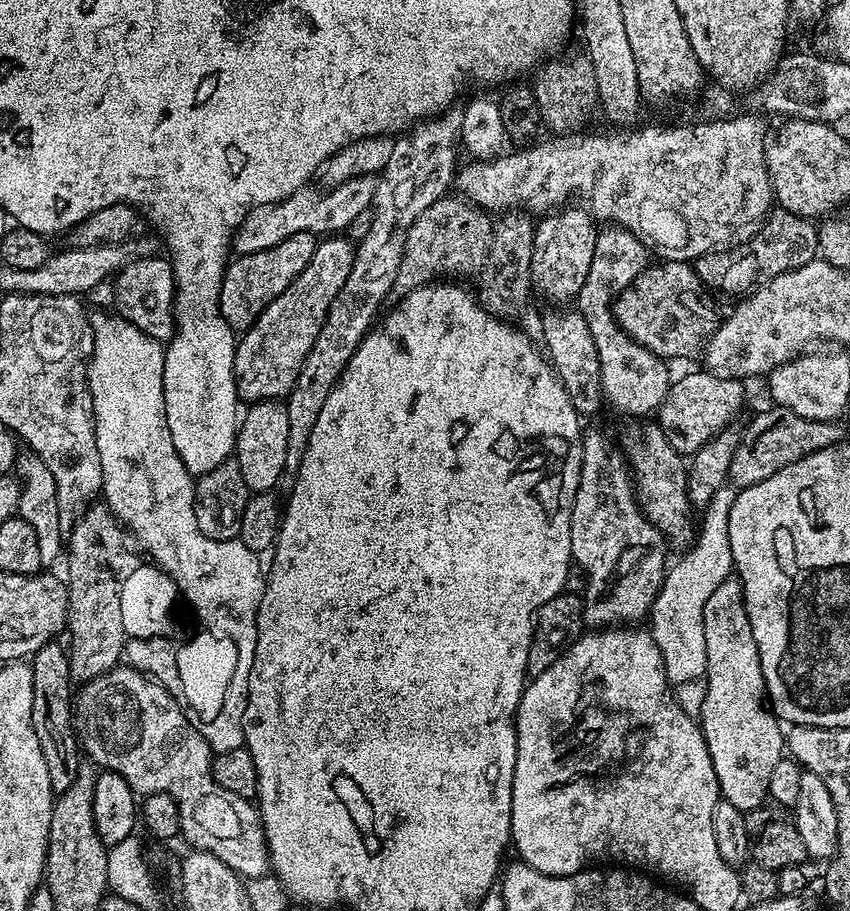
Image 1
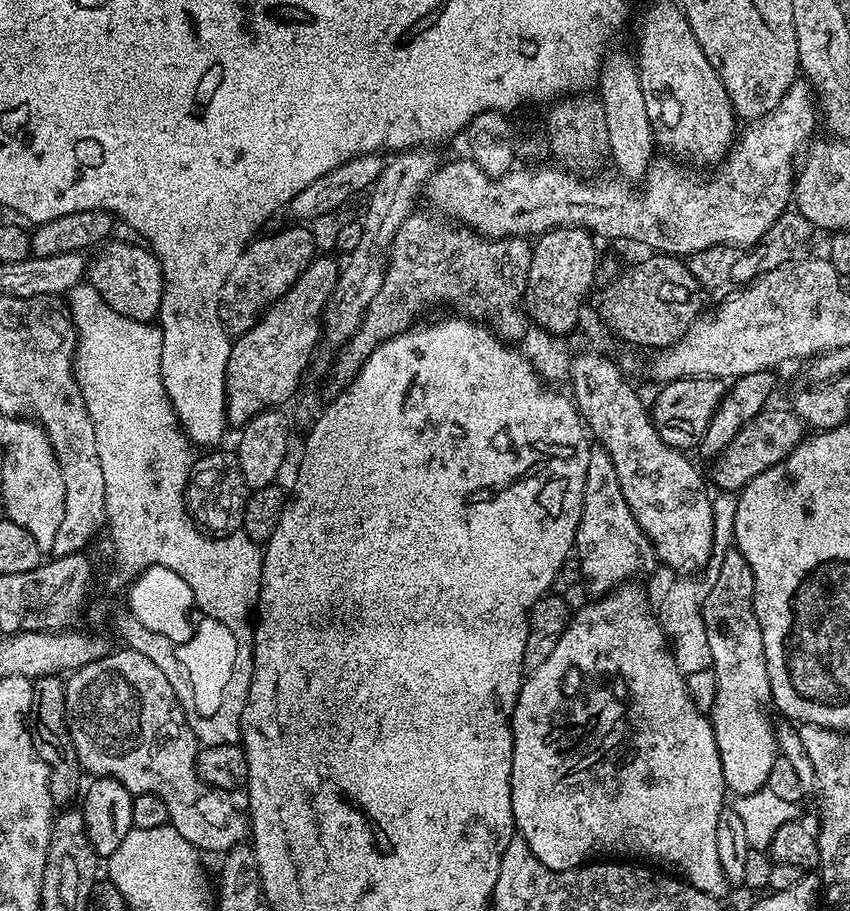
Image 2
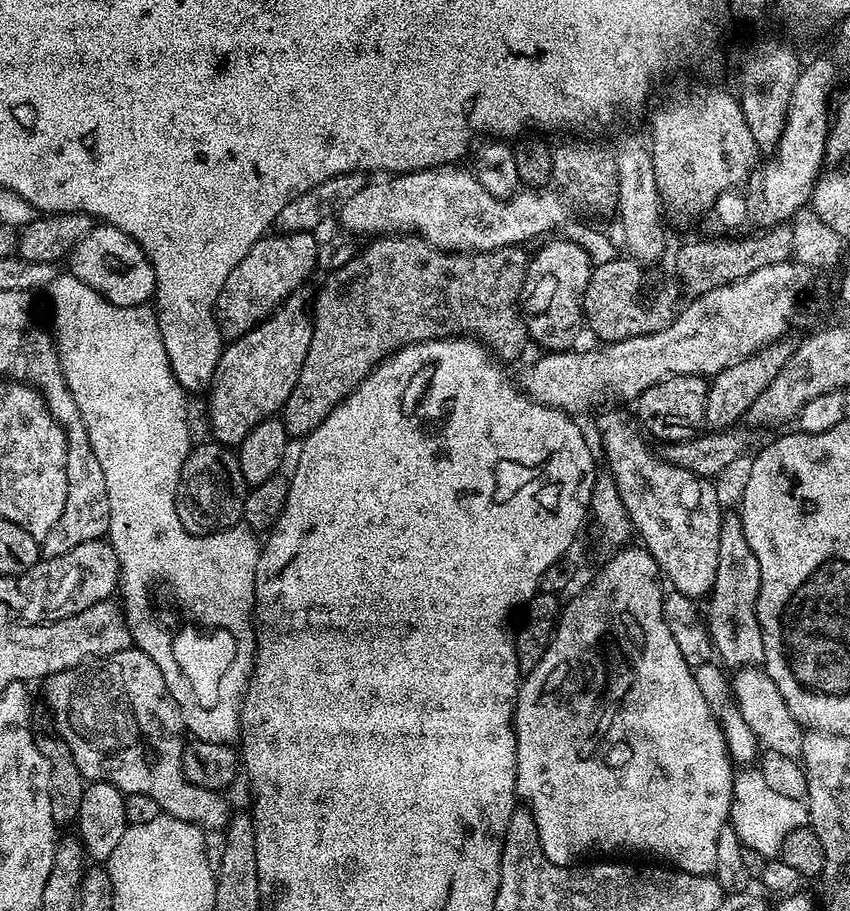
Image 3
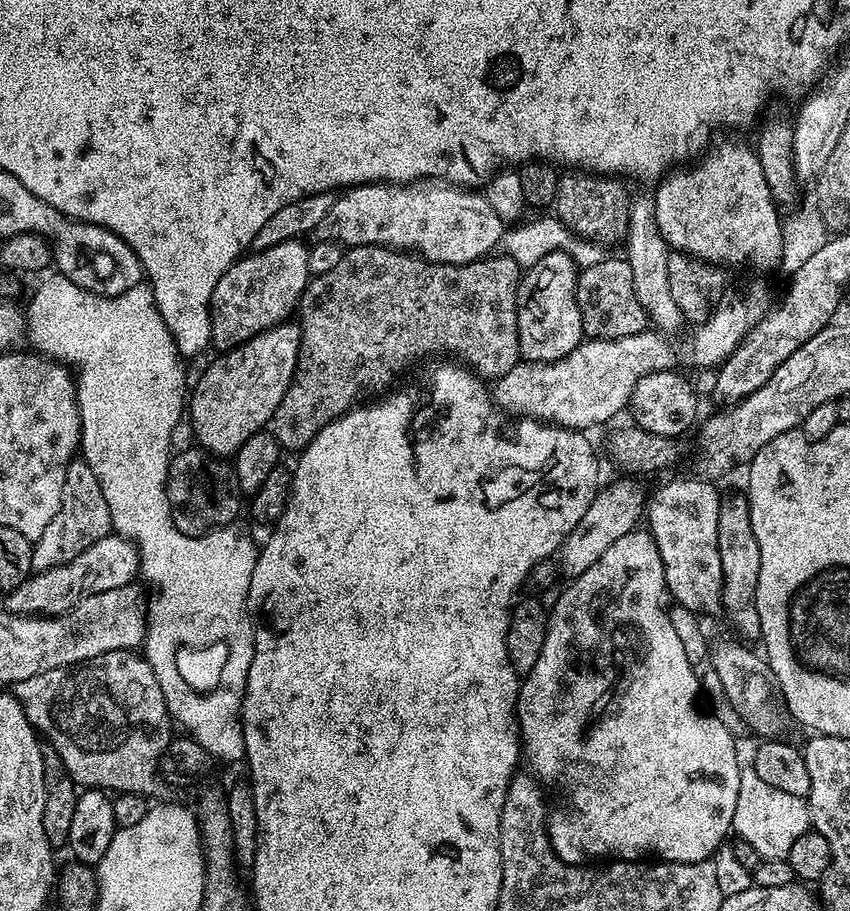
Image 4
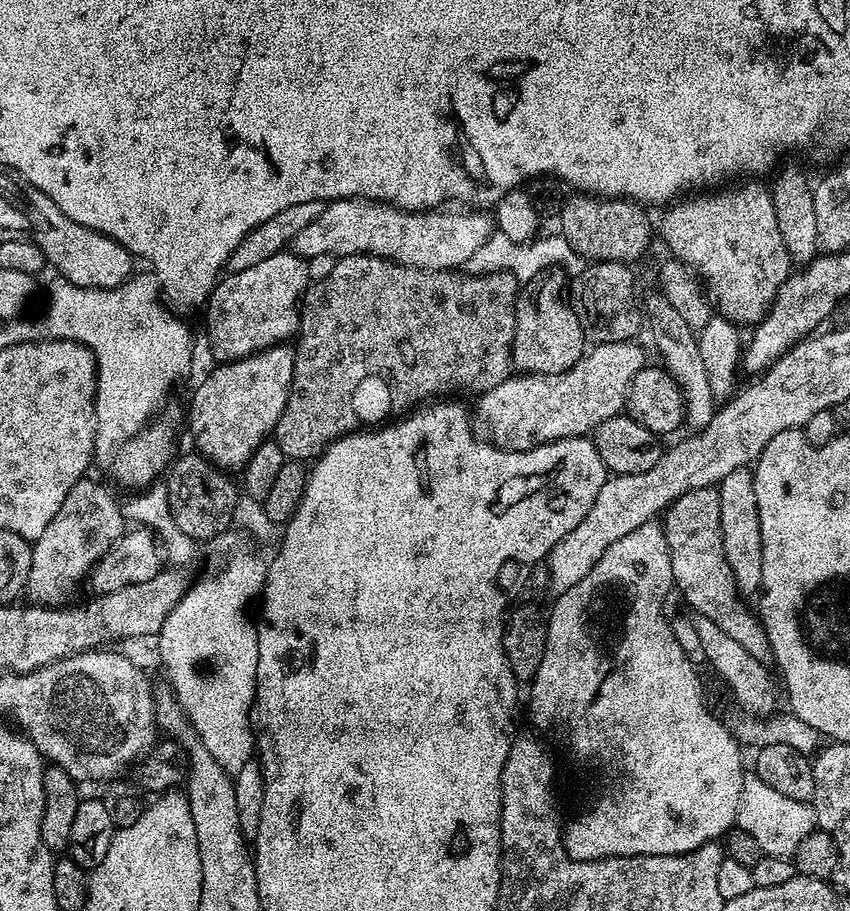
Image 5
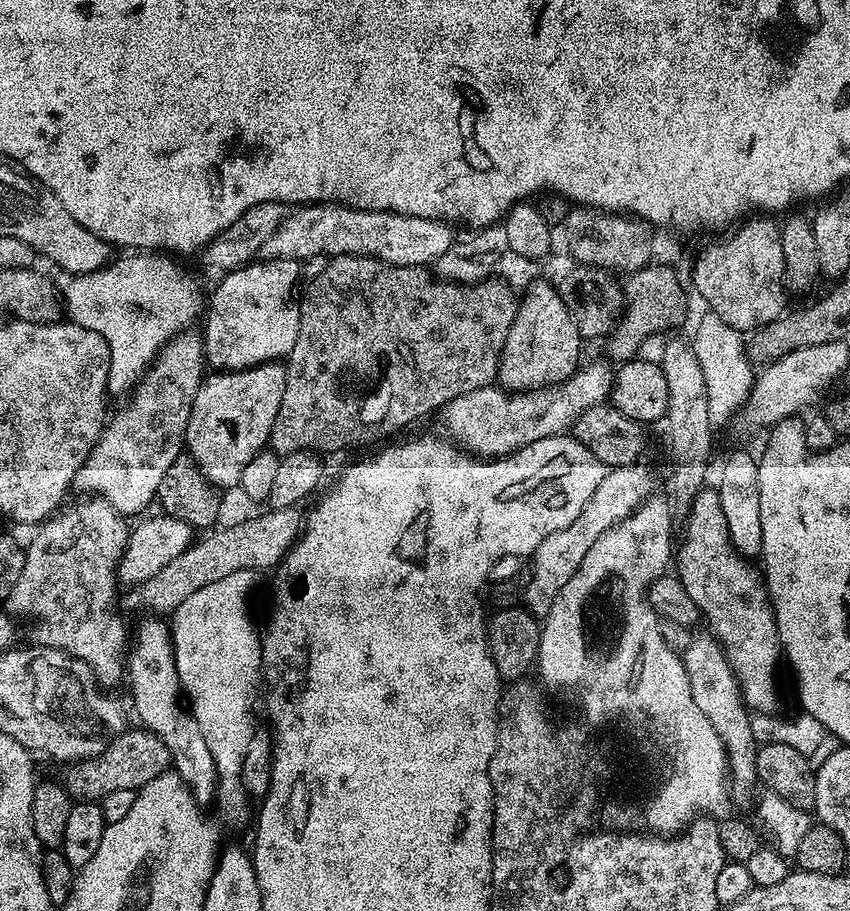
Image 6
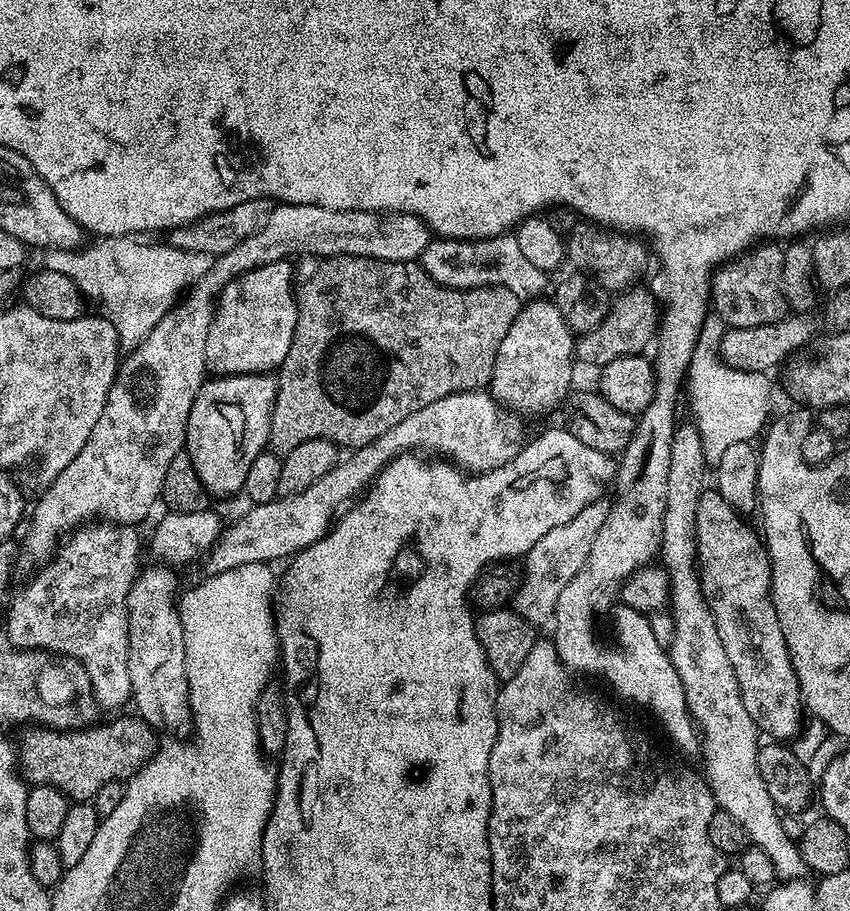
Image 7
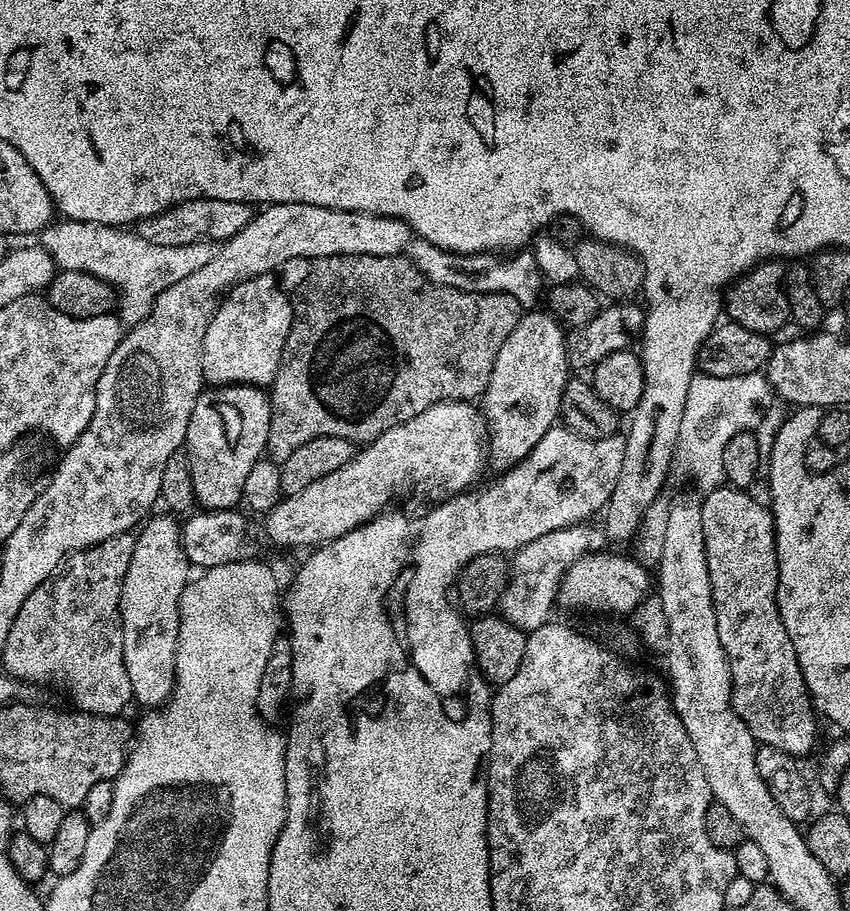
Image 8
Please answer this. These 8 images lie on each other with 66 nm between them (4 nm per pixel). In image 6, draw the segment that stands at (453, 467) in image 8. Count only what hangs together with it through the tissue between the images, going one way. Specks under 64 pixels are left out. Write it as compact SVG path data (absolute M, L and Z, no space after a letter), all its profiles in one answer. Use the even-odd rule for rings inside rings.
M600 360L587 364L577 368L563 384L554 384L550 388L510 392L499 386L489 386L454 398L442 409L447 435L477 458L499 458L511 456L519 448L528 448L542 438L567 433L590 406L603 404L612 395L613 365L603 364ZM299 507L264 510L261 516L256 516L253 520L232 524L221 532L213 531L208 534L213 536L208 536L205 540L197 539L191 548L186 549L178 558L174 558L174 562L162 566L158 574L154 574L149 580L139 581L132 586L136 588L130 589L125 596L123 593L123 607L125 609L128 607L132 612L171 614L178 606L182 606L182 602L186 602L190 594L202 590L202 586L210 586L210 582L218 582L218 578L230 578L230 574L247 568L275 569L300 538L302 531L300 511Z

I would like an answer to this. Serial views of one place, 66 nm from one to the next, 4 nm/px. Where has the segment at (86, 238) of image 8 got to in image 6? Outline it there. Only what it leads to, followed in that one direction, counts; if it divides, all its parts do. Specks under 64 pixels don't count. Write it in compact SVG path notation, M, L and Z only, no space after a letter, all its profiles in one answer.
M124 254L121 260L111 263L98 272L69 274L57 271L54 283L60 290L66 316L71 323L98 334L106 342L110 360L108 366L108 391L131 393L140 377L148 371L161 348L174 336L181 335L196 316L196 307L201 307L202 296L196 284L188 276L180 273L180 268L164 254Z

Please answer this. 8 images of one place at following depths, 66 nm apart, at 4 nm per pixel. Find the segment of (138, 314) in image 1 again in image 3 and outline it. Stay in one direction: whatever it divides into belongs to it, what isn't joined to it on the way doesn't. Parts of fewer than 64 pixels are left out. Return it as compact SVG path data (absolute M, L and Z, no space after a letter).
M97 223L76 243L66 260L67 267L90 290L119 308L138 308L147 305L156 294L156 275L144 251L125 232L113 224Z

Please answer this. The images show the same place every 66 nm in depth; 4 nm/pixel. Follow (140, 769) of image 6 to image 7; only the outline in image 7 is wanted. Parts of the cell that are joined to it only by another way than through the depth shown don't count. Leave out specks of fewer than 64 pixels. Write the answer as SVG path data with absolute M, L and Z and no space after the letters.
M135 714L120 716L117 720L110 721L109 724L102 724L71 732L57 732L54 728L39 726L29 727L25 731L28 733L20 740L20 746L18 744L18 771L21 777L32 786L45 784L56 788L72 802L95 801L98 790L102 790L102 786L106 786L106 782L131 780L132 775L139 768L145 768L156 755L158 751L157 733L145 720L141 720Z

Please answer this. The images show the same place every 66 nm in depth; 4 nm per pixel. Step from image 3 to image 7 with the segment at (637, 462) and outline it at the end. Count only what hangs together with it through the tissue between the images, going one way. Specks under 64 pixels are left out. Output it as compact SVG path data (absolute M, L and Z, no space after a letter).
M704 491L698 502L696 519L696 555L700 569L700 585L716 619L718 638L722 638L726 658L730 658L730 666L734 666L734 678L738 678L746 711L750 713L750 718L754 718L757 729L765 737L773 736L776 740L788 742L800 735L806 709L800 695L798 674L794 674L790 650L786 650L786 638L782 638L782 626L774 610L772 563L768 557L768 549L764 546L761 533L757 529L755 532L747 522L747 519L742 518L741 514L726 502L720 492Z

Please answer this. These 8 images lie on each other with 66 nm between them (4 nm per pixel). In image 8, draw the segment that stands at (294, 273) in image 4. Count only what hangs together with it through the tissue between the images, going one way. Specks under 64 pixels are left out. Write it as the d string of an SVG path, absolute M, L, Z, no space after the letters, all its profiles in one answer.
M271 272L234 286L216 308L202 342L202 374L212 386L264 386L264 356L282 356L292 325L293 297L284 293Z

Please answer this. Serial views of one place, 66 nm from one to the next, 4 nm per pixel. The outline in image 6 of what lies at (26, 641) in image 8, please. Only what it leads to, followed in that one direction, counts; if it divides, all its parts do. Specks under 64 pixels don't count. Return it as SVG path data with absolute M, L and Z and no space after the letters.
M101 496L80 498L77 504L70 504L61 507L39 525L37 532L40 533L32 541L27 541L22 574L2 604L13 618L21 616L24 620L36 620L32 636L37 645L67 652L69 656L86 662L96 675L96 680L112 690L119 680L121 683L125 679L126 653L130 648L130 628L124 625L120 617L118 592L116 596L116 567L121 567L124 550L128 546L130 524Z

